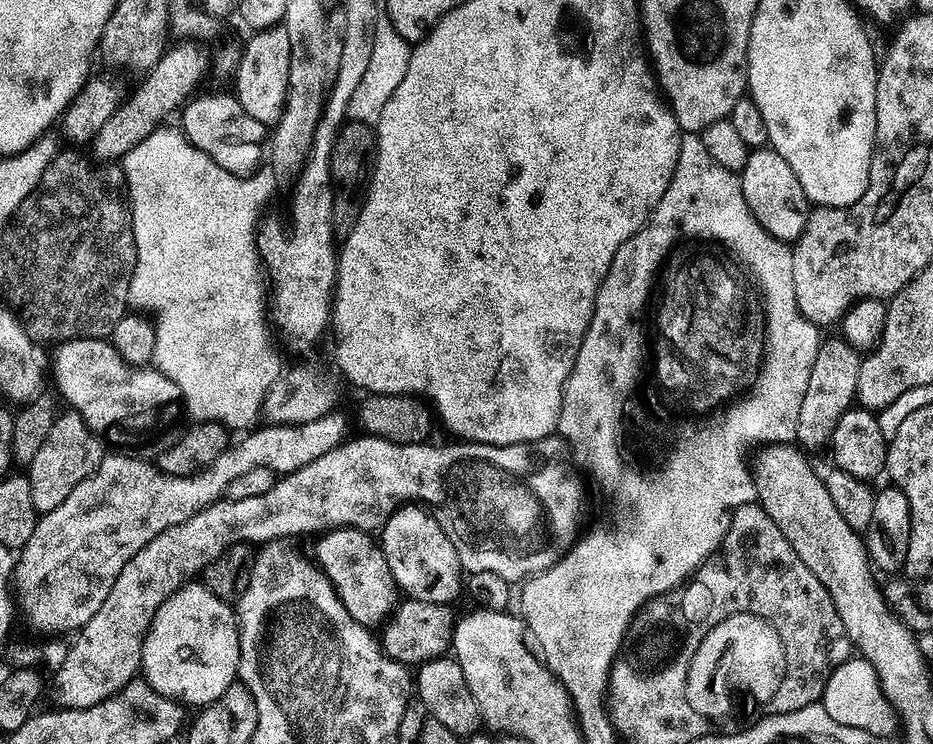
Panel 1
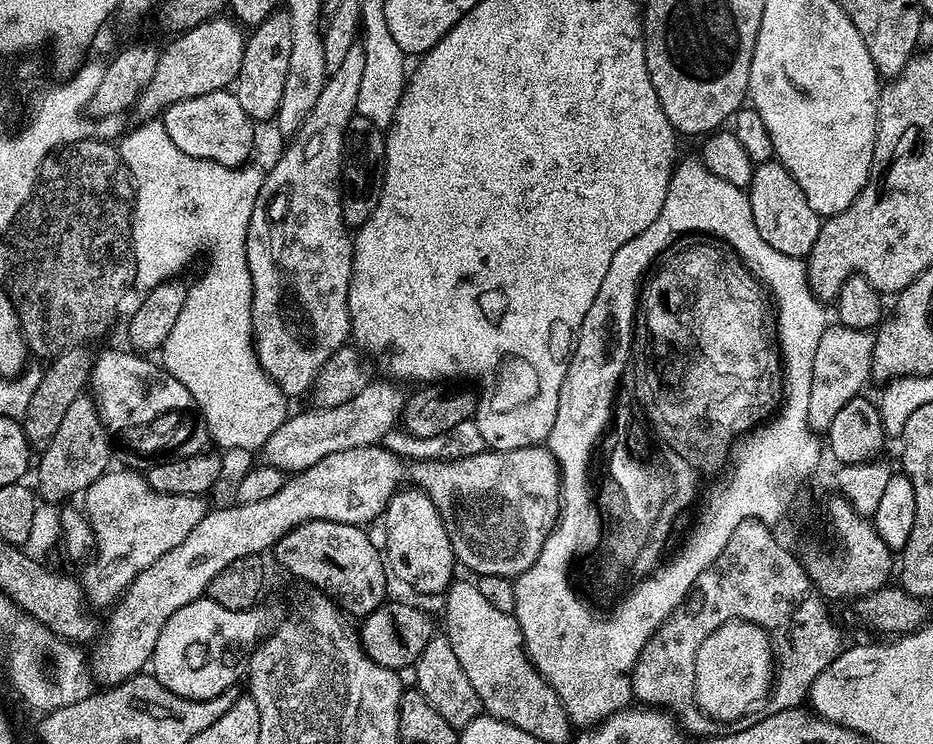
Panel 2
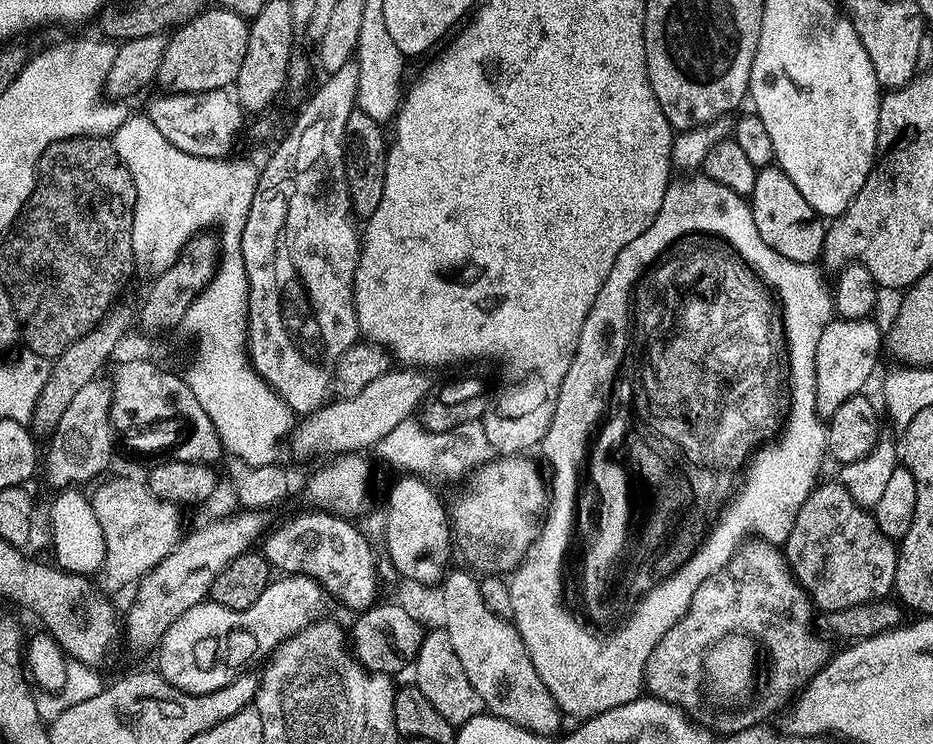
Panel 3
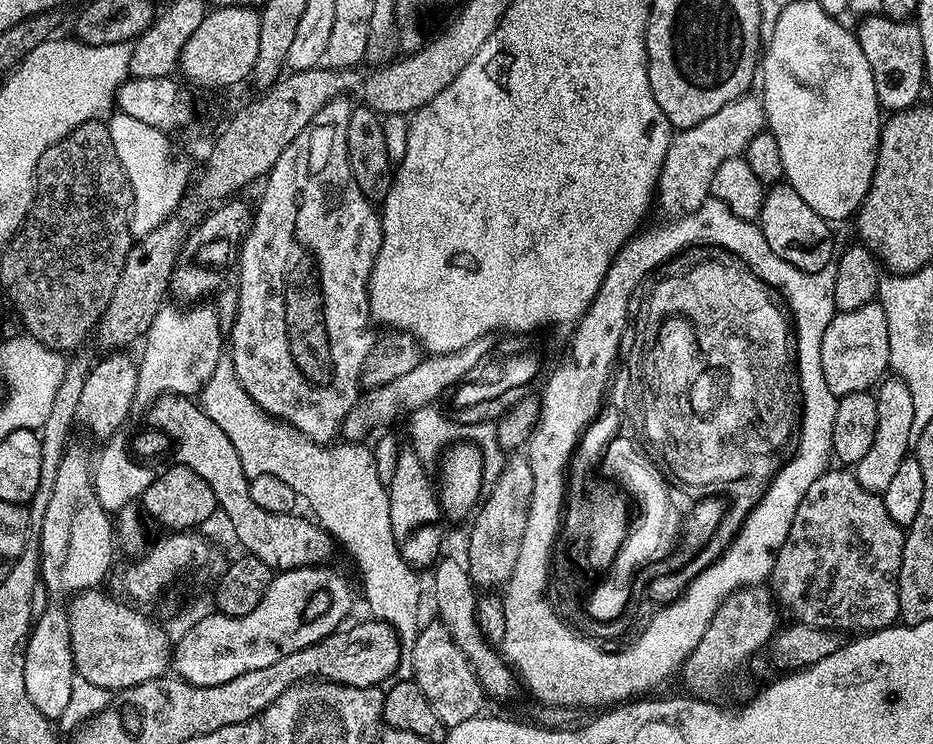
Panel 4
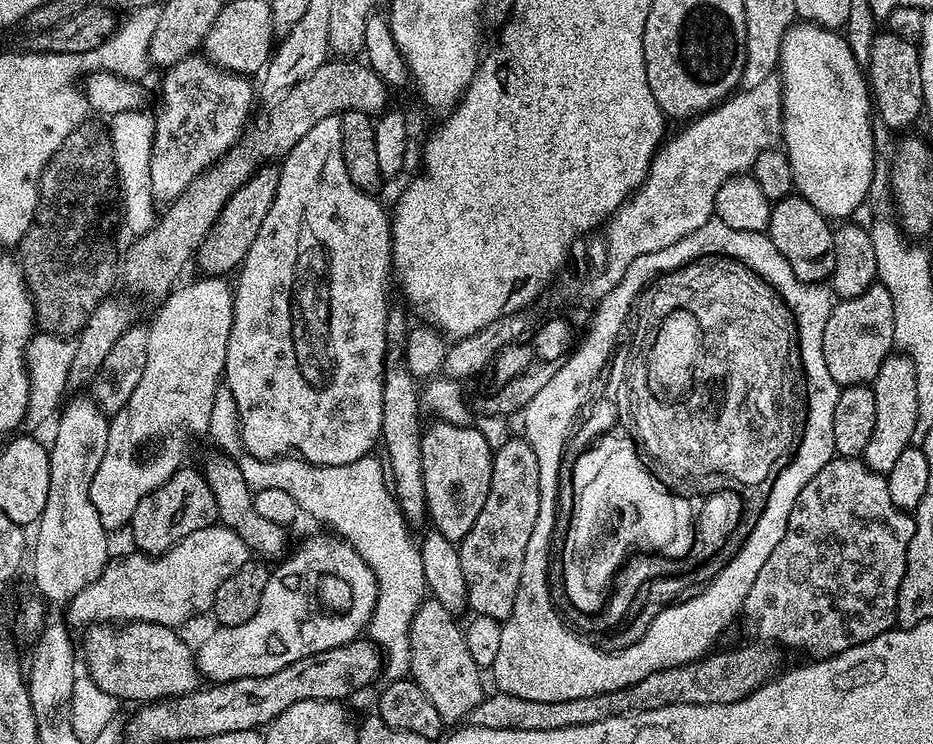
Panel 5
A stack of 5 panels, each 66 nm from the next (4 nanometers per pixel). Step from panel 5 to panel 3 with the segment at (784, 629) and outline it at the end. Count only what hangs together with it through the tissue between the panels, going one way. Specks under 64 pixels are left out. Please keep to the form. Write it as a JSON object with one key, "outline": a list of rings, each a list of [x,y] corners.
{"outline":[[[817,483],[802,502],[794,530],[782,545],[797,584],[824,614],[891,597],[896,586],[897,545],[878,526],[875,515],[850,496],[844,484],[824,483]]]}

